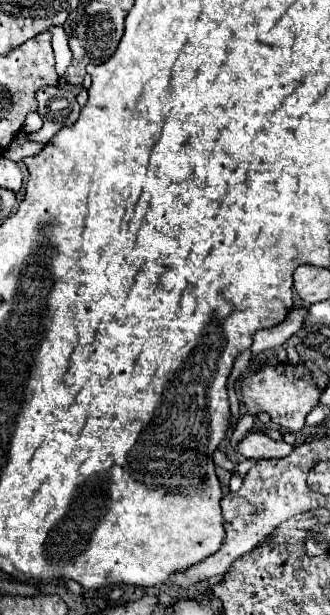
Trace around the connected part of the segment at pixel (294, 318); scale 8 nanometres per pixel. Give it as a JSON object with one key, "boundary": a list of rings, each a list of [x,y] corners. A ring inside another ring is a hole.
{"boundary":[[[293,308],[293,310],[289,312],[289,318],[287,318],[285,322],[255,332],[251,352],[253,352],[253,354],[261,354],[263,350],[273,350],[273,348],[285,344],[297,330],[303,328],[303,318],[305,318],[305,316],[307,316],[307,310],[305,310],[305,308],[299,308],[299,310]]]}

